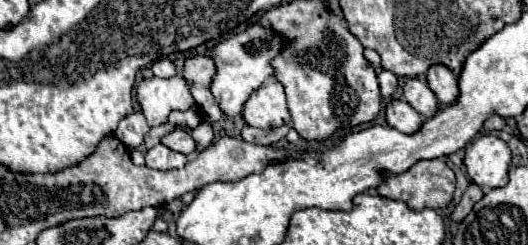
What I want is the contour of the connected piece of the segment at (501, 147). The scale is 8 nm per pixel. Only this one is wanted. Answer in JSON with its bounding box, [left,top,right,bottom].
[464,134,512,188]

